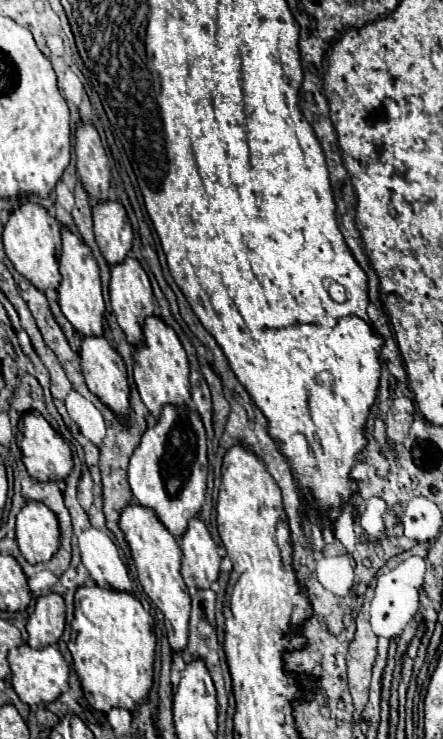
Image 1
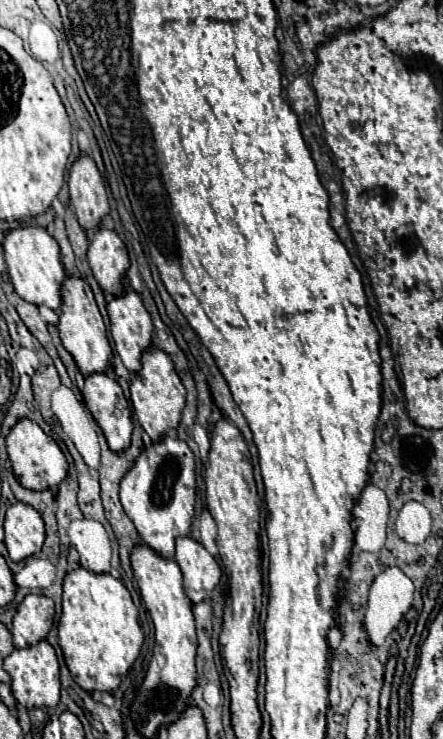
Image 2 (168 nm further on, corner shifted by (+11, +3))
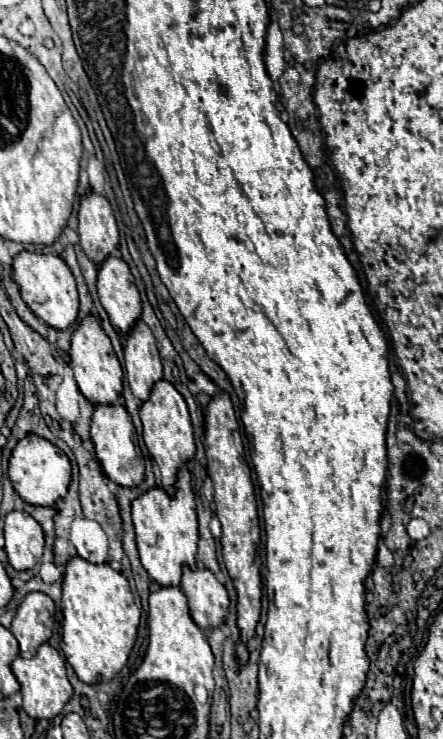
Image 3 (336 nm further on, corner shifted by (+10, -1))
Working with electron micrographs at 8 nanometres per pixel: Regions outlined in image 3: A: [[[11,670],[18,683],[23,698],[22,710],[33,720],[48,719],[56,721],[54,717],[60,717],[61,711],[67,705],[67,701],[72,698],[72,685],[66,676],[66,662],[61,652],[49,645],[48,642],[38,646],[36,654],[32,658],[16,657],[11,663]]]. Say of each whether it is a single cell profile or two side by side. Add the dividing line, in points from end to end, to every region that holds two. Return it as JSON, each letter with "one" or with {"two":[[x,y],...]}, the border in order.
{"A":"one"}

